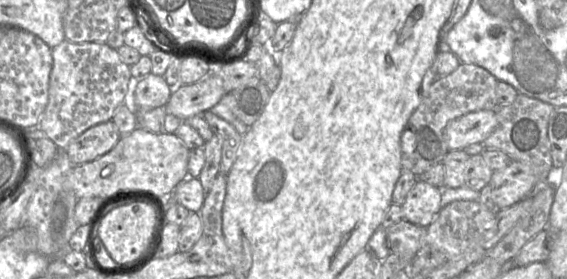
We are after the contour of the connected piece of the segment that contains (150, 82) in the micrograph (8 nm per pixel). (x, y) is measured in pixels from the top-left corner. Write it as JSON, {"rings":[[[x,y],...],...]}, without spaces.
{"rings":[[[149,73],[135,84],[135,105],[139,110],[164,108],[172,93],[173,88],[163,76]]]}

